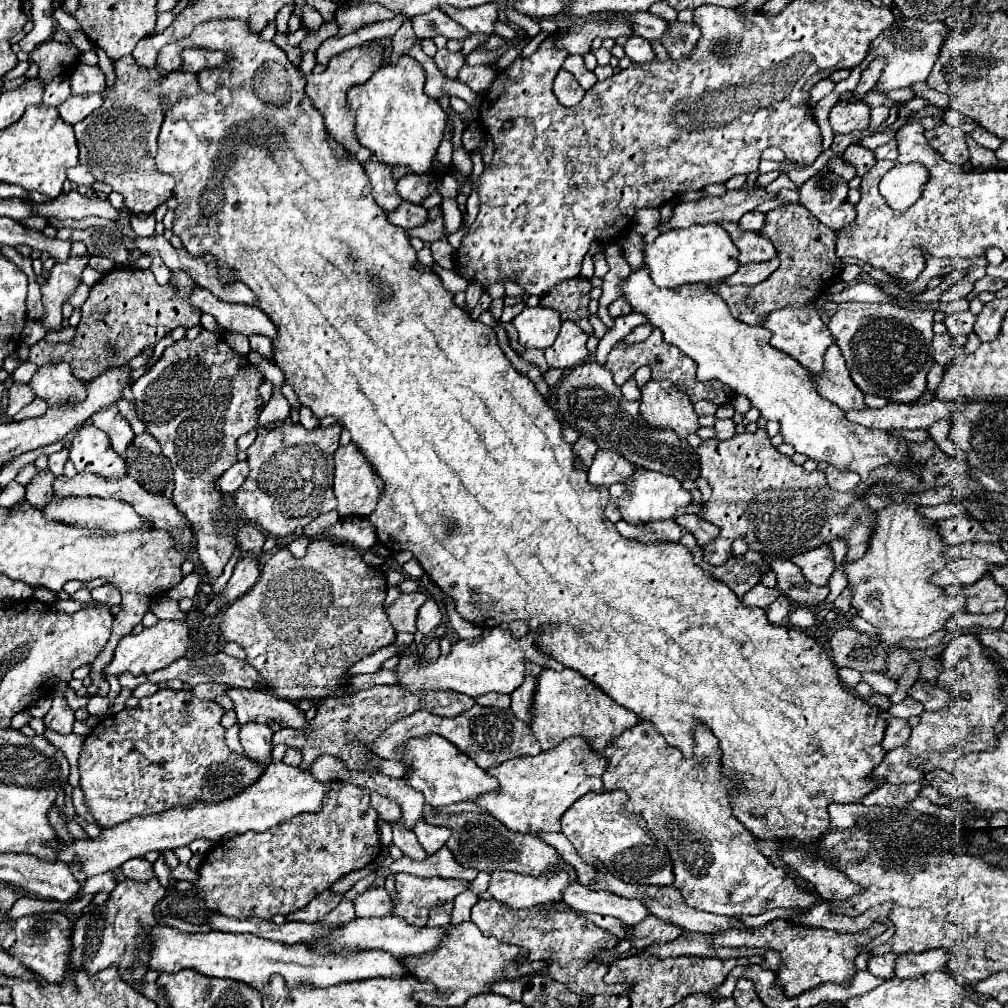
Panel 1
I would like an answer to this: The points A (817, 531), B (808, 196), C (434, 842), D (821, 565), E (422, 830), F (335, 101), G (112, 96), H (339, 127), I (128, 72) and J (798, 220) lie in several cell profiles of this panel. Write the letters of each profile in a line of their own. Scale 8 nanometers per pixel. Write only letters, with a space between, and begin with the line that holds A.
A
B
C E
D
F H
G I
J

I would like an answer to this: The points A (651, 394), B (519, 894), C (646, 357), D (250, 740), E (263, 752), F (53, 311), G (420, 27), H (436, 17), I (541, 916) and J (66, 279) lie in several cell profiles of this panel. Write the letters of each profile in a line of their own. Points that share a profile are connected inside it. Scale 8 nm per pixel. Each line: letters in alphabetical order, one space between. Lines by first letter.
A
B
C
D E
F J
G H
I

